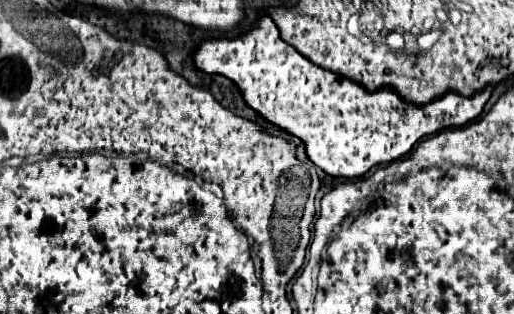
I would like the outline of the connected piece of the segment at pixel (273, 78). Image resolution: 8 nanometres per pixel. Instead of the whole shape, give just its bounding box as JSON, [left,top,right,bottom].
[194,17,492,177]

